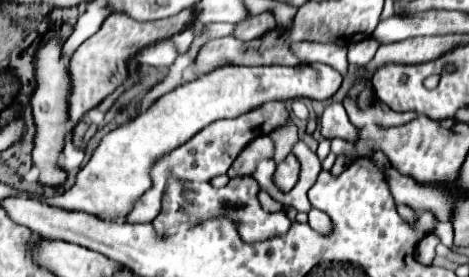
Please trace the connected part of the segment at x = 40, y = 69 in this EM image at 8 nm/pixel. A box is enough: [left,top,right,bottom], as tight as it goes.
[31,37,69,187]

